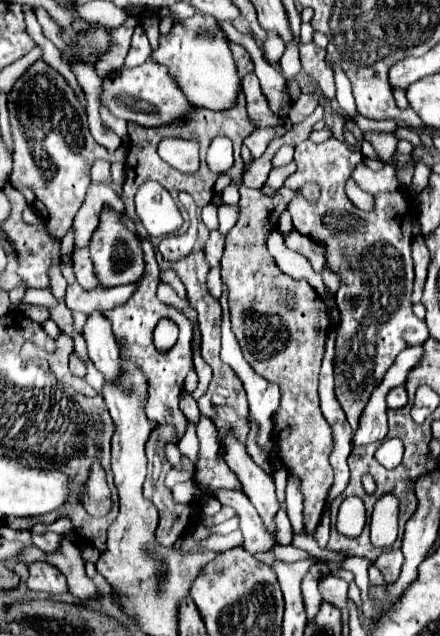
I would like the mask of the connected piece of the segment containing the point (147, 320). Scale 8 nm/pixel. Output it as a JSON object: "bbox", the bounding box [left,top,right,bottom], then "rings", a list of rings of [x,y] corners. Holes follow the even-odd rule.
{"bbox":[103,239,193,437],"rings":[[[141,239],[143,243],[143,259],[145,259],[145,275],[135,283],[137,289],[135,293],[131,295],[131,299],[125,303],[125,305],[119,305],[111,311],[103,311],[105,313],[105,319],[111,323],[113,327],[113,335],[117,339],[117,343],[121,345],[121,353],[123,357],[127,357],[129,361],[133,361],[141,373],[147,377],[147,393],[149,393],[149,399],[147,399],[147,417],[159,425],[171,425],[175,427],[175,433],[177,437],[183,437],[185,429],[187,429],[187,419],[185,415],[181,415],[179,411],[179,397],[181,397],[181,391],[183,391],[183,379],[187,377],[189,369],[193,369],[193,357],[191,357],[191,339],[193,339],[193,325],[181,315],[177,313],[175,309],[163,305],[155,291],[157,291],[157,285],[159,285],[159,265],[155,261],[155,251],[153,251],[153,245],[151,241],[147,239]],[[159,319],[171,319],[177,323],[179,327],[179,339],[175,343],[175,347],[171,351],[157,351],[155,345],[153,345],[153,329],[157,325]]]}

